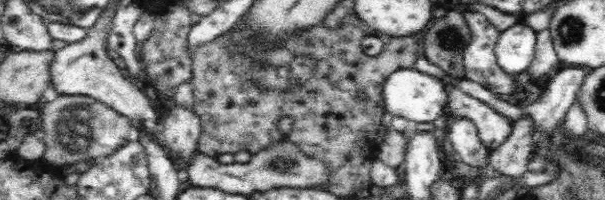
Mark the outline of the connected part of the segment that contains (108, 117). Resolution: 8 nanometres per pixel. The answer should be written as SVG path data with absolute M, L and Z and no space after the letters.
M60 95L54 101L46 102L42 114L39 114L39 136L44 143L43 160L50 167L69 166L80 163L85 159L87 162L101 162L104 157L111 155L117 148L131 141L138 141L141 134L132 126L129 119L119 115L117 111L108 105L101 105L101 101L95 100L88 95Z

